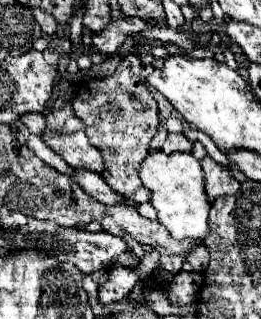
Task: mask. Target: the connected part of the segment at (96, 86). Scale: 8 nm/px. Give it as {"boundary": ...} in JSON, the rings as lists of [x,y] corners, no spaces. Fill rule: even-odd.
{"boundary":[[[126,55],[126,59],[118,63],[118,69],[112,75],[80,81],[72,101],[72,109],[74,115],[84,121],[84,131],[90,143],[98,147],[102,154],[106,167],[103,177],[108,185],[116,193],[136,203],[146,203],[150,201],[150,195],[140,183],[138,169],[140,161],[148,155],[150,141],[158,129],[158,103],[148,87],[142,85],[140,71],[142,61],[136,55]],[[134,183],[136,187],[128,187]]]}

